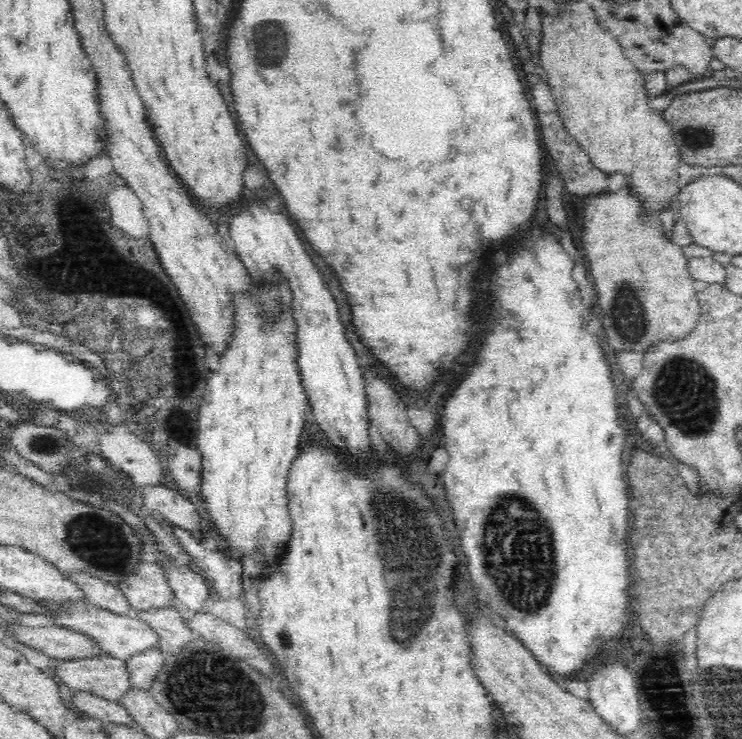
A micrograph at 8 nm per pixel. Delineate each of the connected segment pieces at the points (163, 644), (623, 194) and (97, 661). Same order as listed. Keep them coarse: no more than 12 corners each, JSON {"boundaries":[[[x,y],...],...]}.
{"boundaries":[[[172,606],[131,610],[158,635],[163,654],[178,652],[192,635]],[[622,188],[587,197],[582,250],[609,348],[695,331],[682,247]],[[103,651],[51,658],[44,670],[71,690],[118,701],[124,661]]]}

